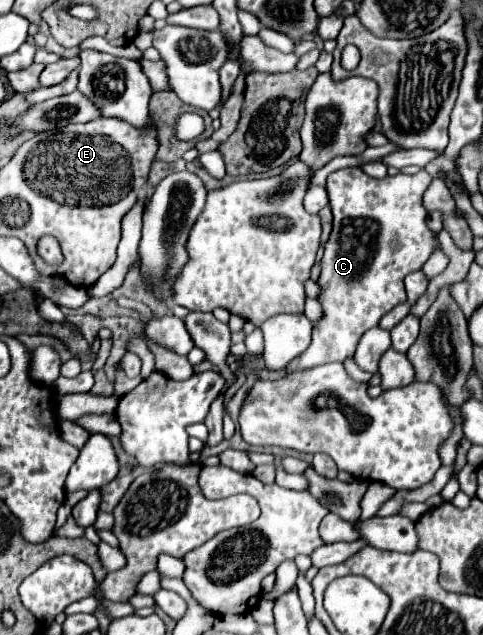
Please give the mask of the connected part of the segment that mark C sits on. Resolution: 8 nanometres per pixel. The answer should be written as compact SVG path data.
M341 168L329 174L327 196L333 212L333 230L325 244L325 254L321 260L321 276L317 280L321 288L319 304L323 316L313 326L313 340L309 348L287 364L285 368L287 374L293 374L295 370L315 368L317 364L345 362L347 358L353 358L359 338L369 328L379 326L379 320L389 310L393 310L397 304L403 304L407 300L405 284L403 284L405 276L415 270L421 270L421 266L427 262L427 258L437 246L433 232L427 228L427 210L423 208L423 200L421 200L429 182L431 176L427 176L425 170L413 176L405 176L405 174L385 176L383 180L367 176L361 168Z

